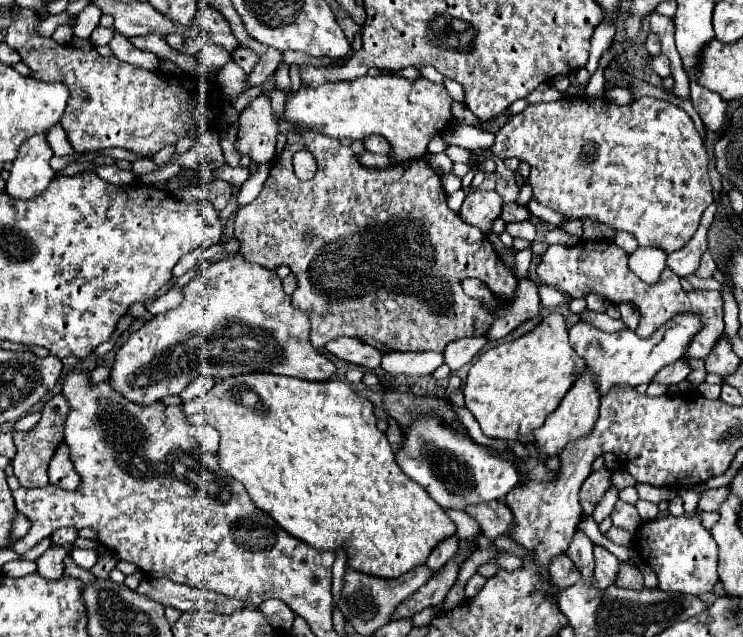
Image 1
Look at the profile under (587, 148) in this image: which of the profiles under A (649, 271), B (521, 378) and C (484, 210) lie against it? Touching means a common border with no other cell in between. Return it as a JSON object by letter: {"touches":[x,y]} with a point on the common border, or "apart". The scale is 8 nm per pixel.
{"A":{"touches":[654,246]},"B":"apart","C":"apart"}

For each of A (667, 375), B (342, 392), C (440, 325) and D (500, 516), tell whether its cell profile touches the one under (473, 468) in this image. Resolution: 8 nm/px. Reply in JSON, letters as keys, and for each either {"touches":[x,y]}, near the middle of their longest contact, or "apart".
{"A":"apart","B":{"touches":[418,483]},"C":"apart","D":{"touches":[484,501]}}

